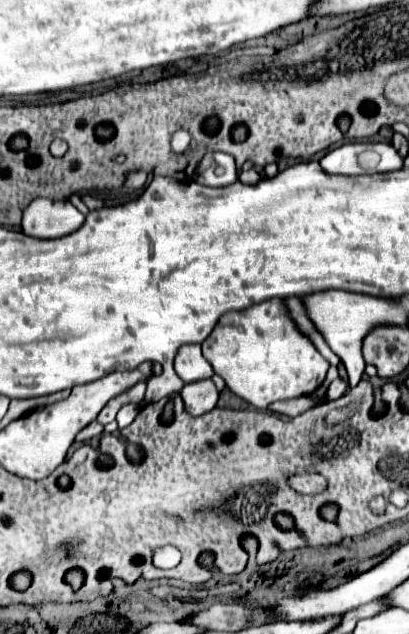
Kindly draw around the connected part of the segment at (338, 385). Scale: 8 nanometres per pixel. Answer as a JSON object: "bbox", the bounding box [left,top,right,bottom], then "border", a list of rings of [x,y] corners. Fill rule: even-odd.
{"bbox":[327,378,347,400],"border":[[[337,378],[337,380],[333,380],[331,386],[327,388],[327,400],[341,398],[345,392],[347,392],[347,384],[345,384],[341,378]]]}

